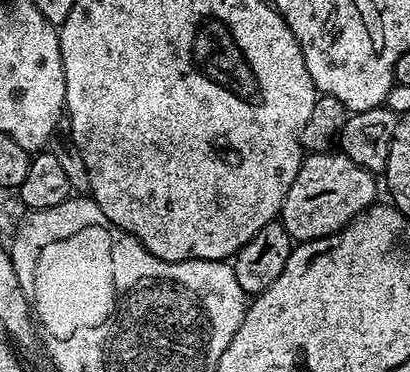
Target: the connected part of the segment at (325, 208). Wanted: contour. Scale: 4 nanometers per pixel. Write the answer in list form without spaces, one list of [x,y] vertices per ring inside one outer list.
[[[330,151],[328,153],[309,153],[302,160],[299,175],[287,191],[281,208],[281,225],[294,242],[314,241],[338,233],[347,223],[351,223],[370,205],[378,200],[378,178],[355,163],[346,153]]]

